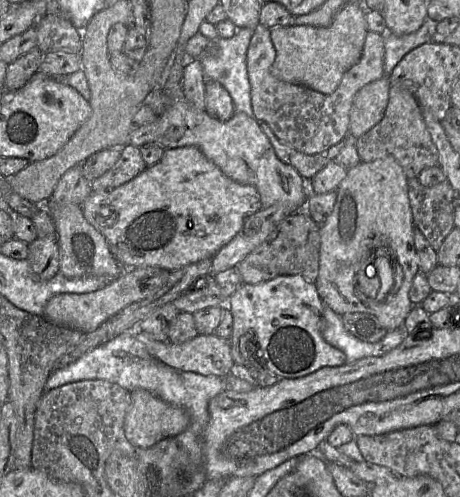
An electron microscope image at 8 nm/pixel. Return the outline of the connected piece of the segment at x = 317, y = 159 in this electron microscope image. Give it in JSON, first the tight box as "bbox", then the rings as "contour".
{"bbox":[258,121,345,180],"contour":[[[258,121],[263,133],[268,137],[277,157],[292,167],[306,180],[310,180],[317,172],[338,155],[345,146],[345,138],[339,143],[317,154],[305,154],[279,140],[267,123]]]}

